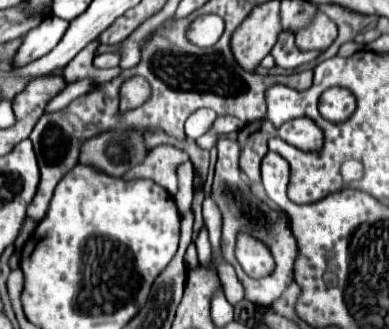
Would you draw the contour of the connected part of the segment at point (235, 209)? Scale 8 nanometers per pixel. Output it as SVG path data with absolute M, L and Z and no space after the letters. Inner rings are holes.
M221 137L217 139L217 151L219 151L219 157L217 157L217 167L215 167L215 181L213 181L213 199L217 201L221 213L223 213L223 237L221 237L221 257L223 261L231 263L237 271L237 277L239 277L239 283L243 285L245 289L245 295L247 295L247 301L251 301L253 305L271 305L287 287L287 283L293 279L293 263L295 263L295 255L297 255L297 241L291 233L291 225L289 225L289 217L285 213L279 213L277 209L271 209L267 203L259 201L249 185L241 179L241 173L239 173L239 143L237 141L231 141L227 137ZM239 231L245 231L245 233L251 233L259 239L263 239L273 257L275 257L275 271L269 275L269 277L263 277L263 279L251 279L247 277L247 273L241 269L241 265L237 263L233 251L235 251L235 237Z

